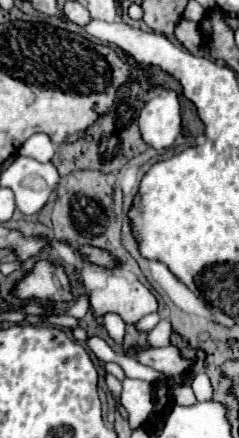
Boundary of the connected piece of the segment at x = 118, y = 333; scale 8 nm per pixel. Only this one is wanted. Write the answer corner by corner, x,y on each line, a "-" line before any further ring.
105,314
105,316
103,316
103,322
105,322
105,328
107,328
109,336
111,336
119,346
123,346
125,322
121,320
121,316
117,316
117,314

